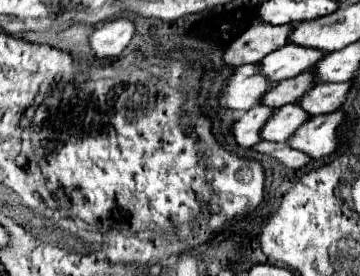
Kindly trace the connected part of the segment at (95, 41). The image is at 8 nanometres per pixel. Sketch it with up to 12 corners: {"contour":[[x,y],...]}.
{"contour":[[108,20],[90,36],[100,58],[116,58],[130,44],[136,24]]}

